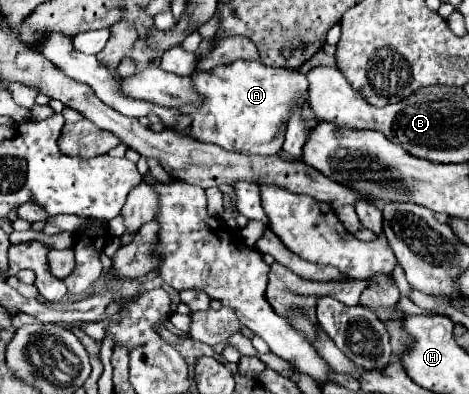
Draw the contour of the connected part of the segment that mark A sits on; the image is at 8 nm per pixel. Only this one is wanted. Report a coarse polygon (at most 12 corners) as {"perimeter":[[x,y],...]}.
{"perimeter":[[233,61],[191,75],[189,137],[277,155],[299,71]]}

